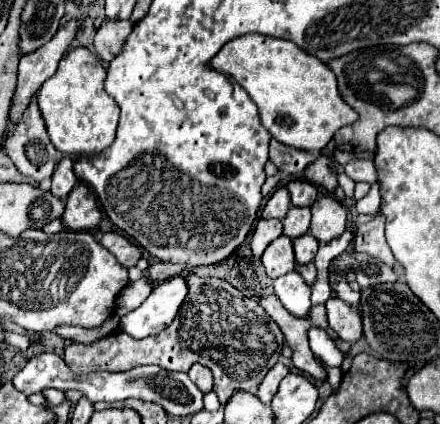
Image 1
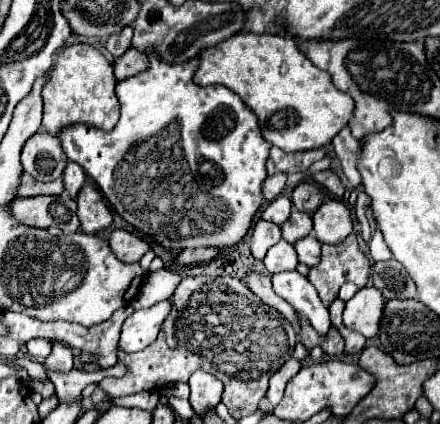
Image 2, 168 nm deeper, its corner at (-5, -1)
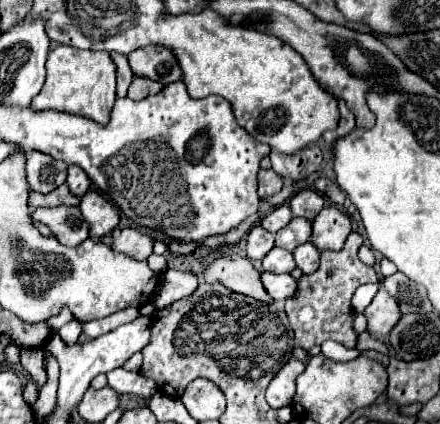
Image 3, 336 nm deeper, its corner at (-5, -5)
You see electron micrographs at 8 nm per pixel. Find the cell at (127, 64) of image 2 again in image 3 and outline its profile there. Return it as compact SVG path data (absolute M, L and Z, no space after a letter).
M134 76L132 84L128 88L128 98L142 100L142 96L158 92L158 88L162 88L162 84L158 84L156 80L142 80L142 76Z

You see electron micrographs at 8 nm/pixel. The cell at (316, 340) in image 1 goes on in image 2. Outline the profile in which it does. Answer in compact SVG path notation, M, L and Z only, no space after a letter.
M278 272L272 276L272 286L300 316L308 318L318 334L326 334L330 328L328 308L318 300L314 286L300 272Z

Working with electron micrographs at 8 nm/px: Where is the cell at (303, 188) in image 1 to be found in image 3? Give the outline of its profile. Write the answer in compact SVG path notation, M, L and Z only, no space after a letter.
M302 190L290 200L290 208L294 216L302 216L308 220L314 220L318 212L324 208L324 198L314 190Z

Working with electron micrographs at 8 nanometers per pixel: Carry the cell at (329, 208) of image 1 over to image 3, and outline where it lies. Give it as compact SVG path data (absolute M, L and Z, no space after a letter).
M328 204L312 222L310 242L318 250L338 250L344 246L348 234L350 234L350 218L336 206Z

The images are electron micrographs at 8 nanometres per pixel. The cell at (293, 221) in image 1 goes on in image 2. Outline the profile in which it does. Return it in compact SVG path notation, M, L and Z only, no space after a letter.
M292 210L290 218L282 224L282 238L290 244L296 244L300 238L308 236L312 232L312 218L306 212Z

